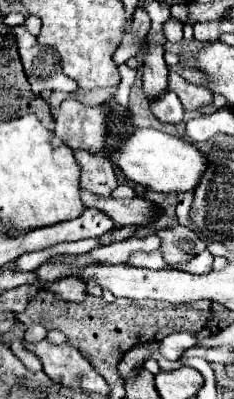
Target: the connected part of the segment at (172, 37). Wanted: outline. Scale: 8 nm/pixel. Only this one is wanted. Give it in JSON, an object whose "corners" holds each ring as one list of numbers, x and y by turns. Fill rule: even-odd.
{"corners":[[168,19,164,23,164,35,166,35,168,42,180,42,183,39,183,23,174,21,174,19]]}

